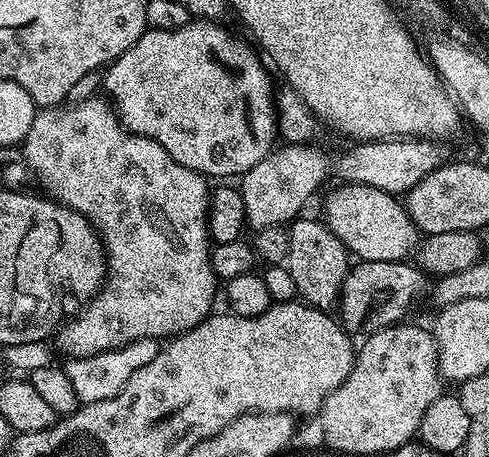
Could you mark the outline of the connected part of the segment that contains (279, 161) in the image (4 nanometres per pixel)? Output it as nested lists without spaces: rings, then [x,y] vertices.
[[[282,144],[240,178],[239,190],[244,201],[245,220],[252,230],[284,226],[292,222],[322,185],[331,169],[331,161],[323,150],[313,145]]]

